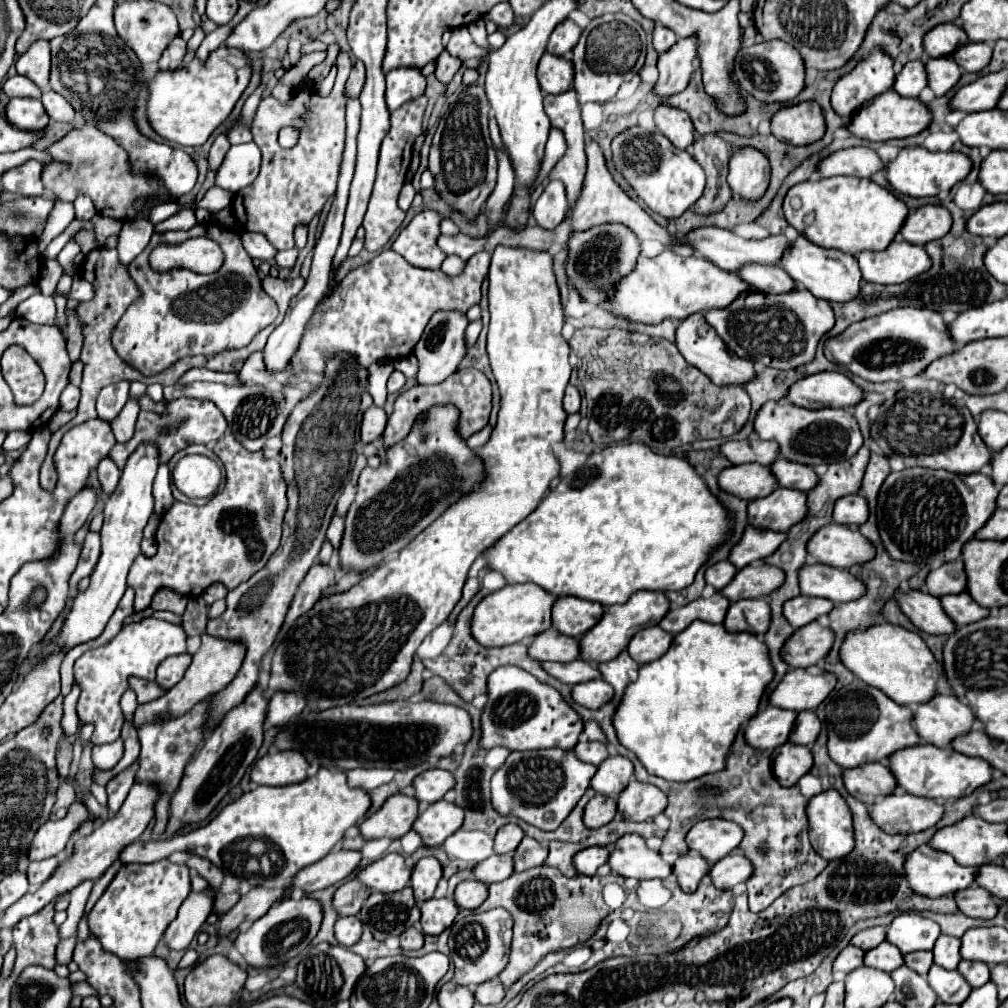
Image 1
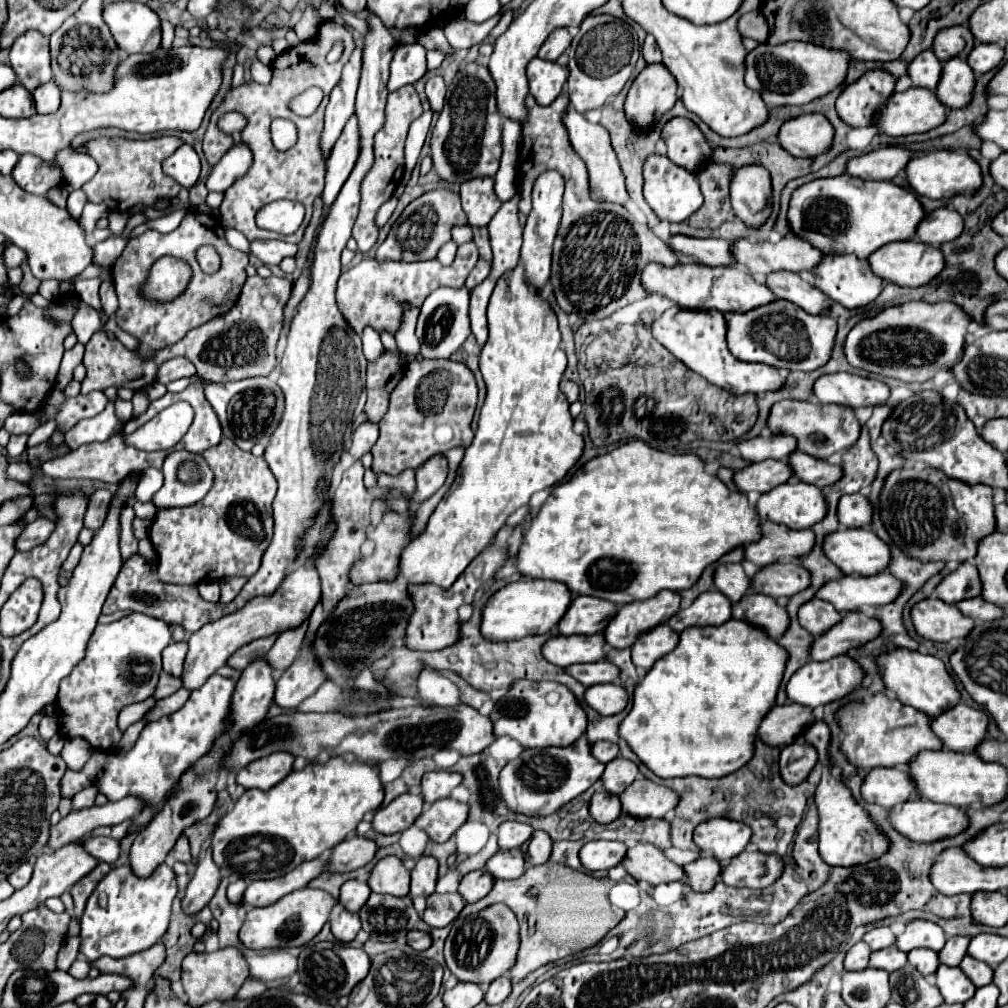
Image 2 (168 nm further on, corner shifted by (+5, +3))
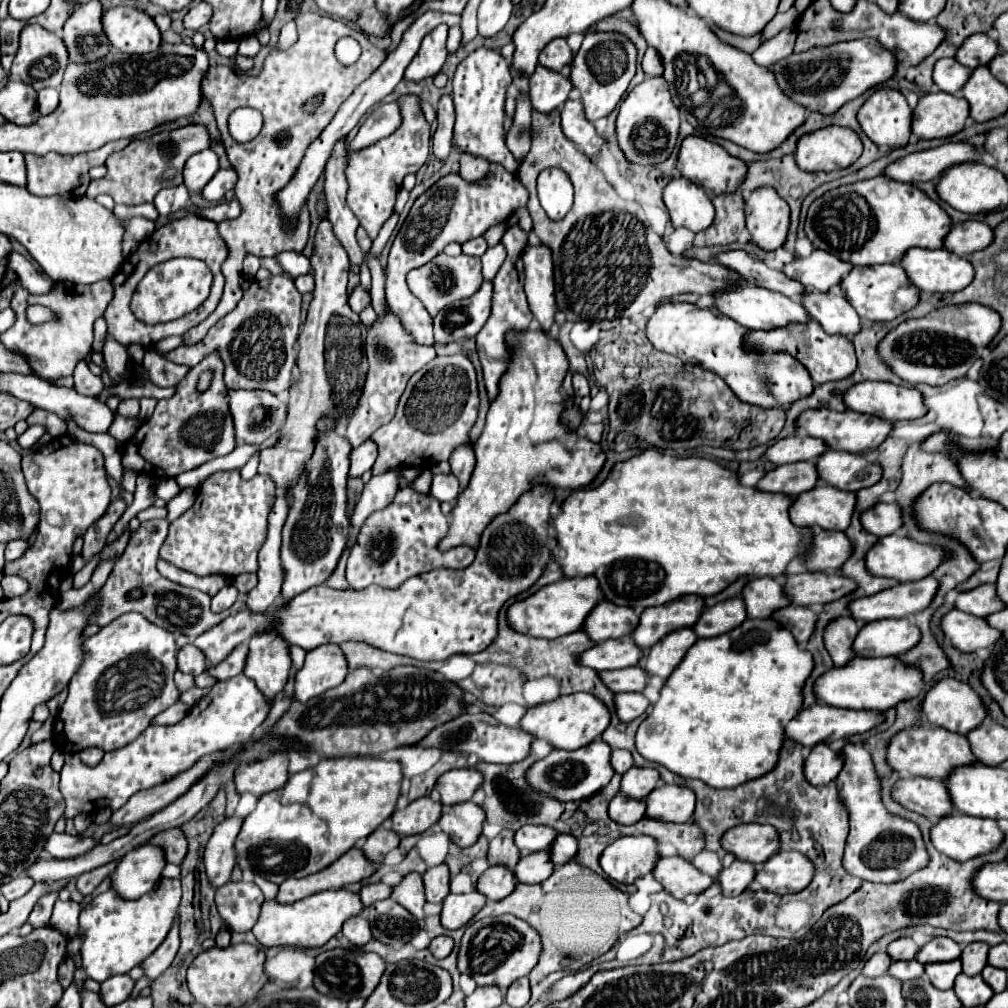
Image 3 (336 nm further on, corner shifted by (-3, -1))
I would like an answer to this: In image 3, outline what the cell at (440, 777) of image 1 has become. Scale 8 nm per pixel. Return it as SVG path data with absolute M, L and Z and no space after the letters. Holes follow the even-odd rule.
M453 769L443 773L437 781L437 791L441 793L443 805L457 805L469 801L473 793L481 787L483 775L477 769Z

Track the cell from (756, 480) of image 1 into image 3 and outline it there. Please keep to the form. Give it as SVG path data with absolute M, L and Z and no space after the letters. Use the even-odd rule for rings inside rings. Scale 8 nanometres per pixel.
M799 461L781 465L773 471L769 471L759 483L757 489L769 491L769 493L789 493L789 495L801 495L809 489L813 489L819 483L819 471L815 461Z

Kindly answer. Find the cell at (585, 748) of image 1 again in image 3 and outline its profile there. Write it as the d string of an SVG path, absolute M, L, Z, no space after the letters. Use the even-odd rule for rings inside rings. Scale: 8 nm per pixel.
M617 749L617 751L613 751L613 755L611 755L611 765L613 765L613 769L615 769L617 773L623 775L627 769L633 767L633 757L631 757L629 751Z

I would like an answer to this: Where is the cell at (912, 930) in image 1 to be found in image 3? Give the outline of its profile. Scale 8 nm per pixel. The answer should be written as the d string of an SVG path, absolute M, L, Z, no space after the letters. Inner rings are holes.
M935 937L933 941L929 941L919 953L917 953L917 961L925 963L937 963L937 961L953 961L959 959L961 955L961 945L955 943L949 937Z

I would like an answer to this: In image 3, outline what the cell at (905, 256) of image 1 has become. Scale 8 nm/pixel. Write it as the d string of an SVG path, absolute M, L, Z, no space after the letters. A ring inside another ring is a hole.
M945 247L909 249L899 263L913 285L929 293L955 293L973 281L973 265Z

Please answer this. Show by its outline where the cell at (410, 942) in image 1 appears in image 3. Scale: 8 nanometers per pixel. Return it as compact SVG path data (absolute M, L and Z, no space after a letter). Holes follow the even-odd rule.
M441 935L441 937L435 937L433 941L431 941L431 945L429 945L429 951L433 953L433 957L435 959L445 959L451 951L453 951L453 939L451 937L445 937L445 935Z

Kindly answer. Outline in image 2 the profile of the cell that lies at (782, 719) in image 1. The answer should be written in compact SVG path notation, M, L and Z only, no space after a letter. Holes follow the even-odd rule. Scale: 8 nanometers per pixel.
M797 703L775 705L761 719L757 737L761 737L765 745L773 745L773 747L789 745L803 733L805 725L813 723L813 719L815 719L813 709L805 709Z

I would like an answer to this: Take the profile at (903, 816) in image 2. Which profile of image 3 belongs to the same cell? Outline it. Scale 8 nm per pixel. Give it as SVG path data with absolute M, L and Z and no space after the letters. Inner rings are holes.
M953 813L943 817L931 829L933 845L955 861L969 861L973 857L995 851L1005 839L997 821L981 821L979 817L965 817Z

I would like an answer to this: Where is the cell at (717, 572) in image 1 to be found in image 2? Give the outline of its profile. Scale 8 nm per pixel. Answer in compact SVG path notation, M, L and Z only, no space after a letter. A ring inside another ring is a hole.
M727 563L719 565L713 573L715 587L725 593L731 601L737 601L737 597L743 597L745 591L749 591L749 577L745 575L741 563Z

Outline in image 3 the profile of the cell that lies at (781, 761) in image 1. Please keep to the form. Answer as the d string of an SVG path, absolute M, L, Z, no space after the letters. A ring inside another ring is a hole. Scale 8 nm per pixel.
M825 743L815 745L805 761L805 779L811 785L827 785L845 765L845 755Z

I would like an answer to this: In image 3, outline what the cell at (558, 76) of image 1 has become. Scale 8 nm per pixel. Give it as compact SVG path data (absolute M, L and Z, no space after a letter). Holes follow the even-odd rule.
M537 65L529 79L529 101L535 111L549 113L567 101L571 87L571 81L561 73Z

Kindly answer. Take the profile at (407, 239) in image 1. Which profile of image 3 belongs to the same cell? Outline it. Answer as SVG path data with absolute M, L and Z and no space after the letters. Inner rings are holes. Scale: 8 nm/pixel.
M495 165L491 173L475 183L467 183L461 179L459 173L449 173L441 177L433 187L429 187L423 195L417 197L413 203L403 227L399 229L391 253L389 253L389 263L387 263L387 281L385 281L385 295L387 303L397 313L407 329L411 329L413 337L419 343L433 343L433 319L429 317L425 305L407 289L405 275L429 263L433 257L437 257L443 247L451 241L465 243L469 239L475 239L483 235L489 227L505 221L515 213L519 207L525 207L529 199L527 189L523 183L513 177L509 171L505 171L501 165Z

